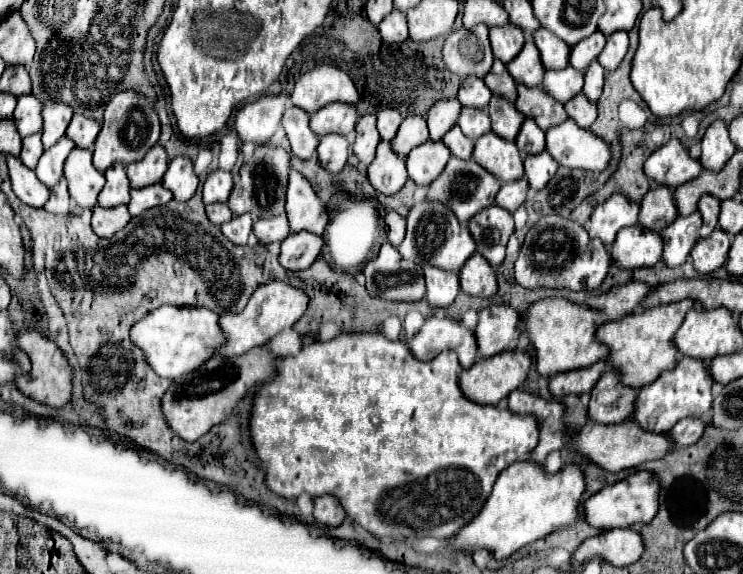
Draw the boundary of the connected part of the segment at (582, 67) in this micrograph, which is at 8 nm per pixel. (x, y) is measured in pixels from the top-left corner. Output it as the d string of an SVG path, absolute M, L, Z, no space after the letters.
M593 32L589 38L581 40L577 46L571 48L569 54L569 64L579 70L585 72L589 62L593 62L597 58L597 54L601 54L601 50L605 48L605 36L601 32Z

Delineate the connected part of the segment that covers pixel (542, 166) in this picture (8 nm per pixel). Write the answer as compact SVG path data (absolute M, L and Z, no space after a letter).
M547 152L525 158L525 176L527 176L529 188L543 190L543 186L553 178L557 168L559 168L557 162L553 162L553 158L549 158Z

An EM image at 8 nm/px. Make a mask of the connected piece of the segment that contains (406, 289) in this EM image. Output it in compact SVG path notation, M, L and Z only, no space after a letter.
M385 242L379 248L379 254L367 262L367 266L363 268L363 274L367 278L367 292L373 298L383 298L383 300L395 300L395 302L417 302L425 296L425 278L423 278L423 270L419 264L411 262L411 270L403 268L403 258L397 252L397 248L393 248L389 242Z

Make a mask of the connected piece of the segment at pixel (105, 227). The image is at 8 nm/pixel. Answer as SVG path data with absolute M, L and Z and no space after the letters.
M117 206L117 208L93 208L93 218L91 218L91 228L99 238L111 238L117 234L127 222L131 220L127 206Z

